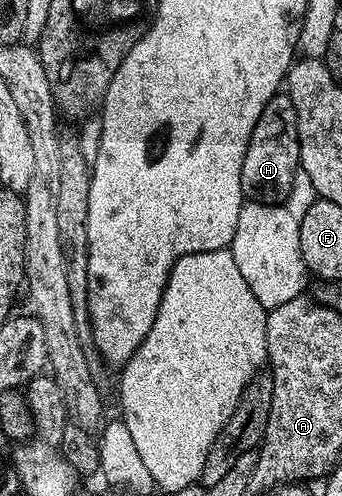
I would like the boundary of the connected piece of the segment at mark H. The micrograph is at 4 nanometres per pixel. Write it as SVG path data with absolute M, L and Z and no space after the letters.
M289 94L273 96L268 106L264 106L264 114L256 118L252 138L244 154L244 166L240 170L243 197L255 204L278 204L281 200L286 200L294 185L294 175L300 170L299 158L296 106L292 106Z

